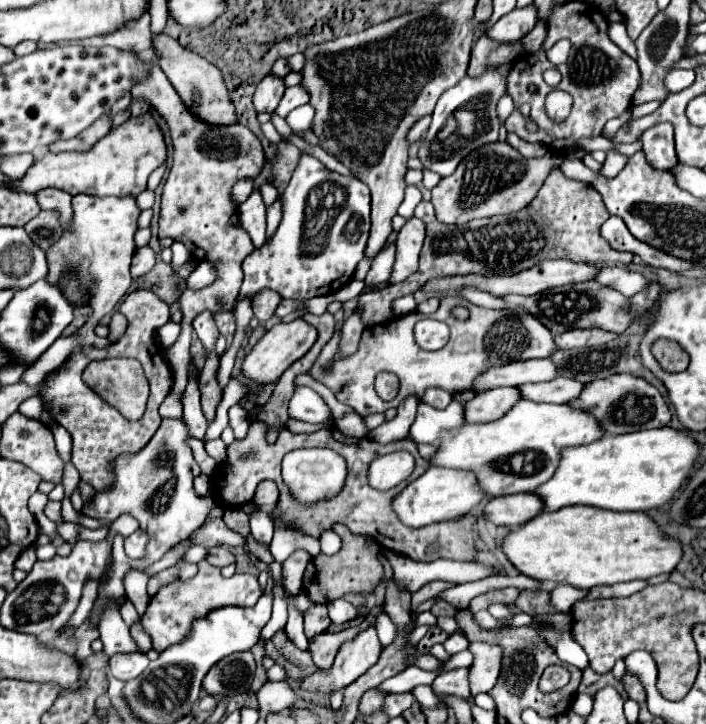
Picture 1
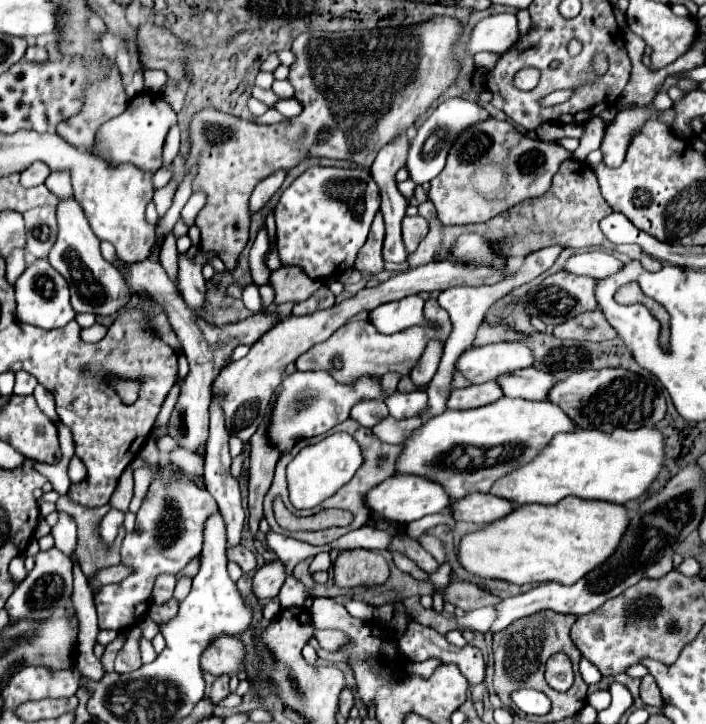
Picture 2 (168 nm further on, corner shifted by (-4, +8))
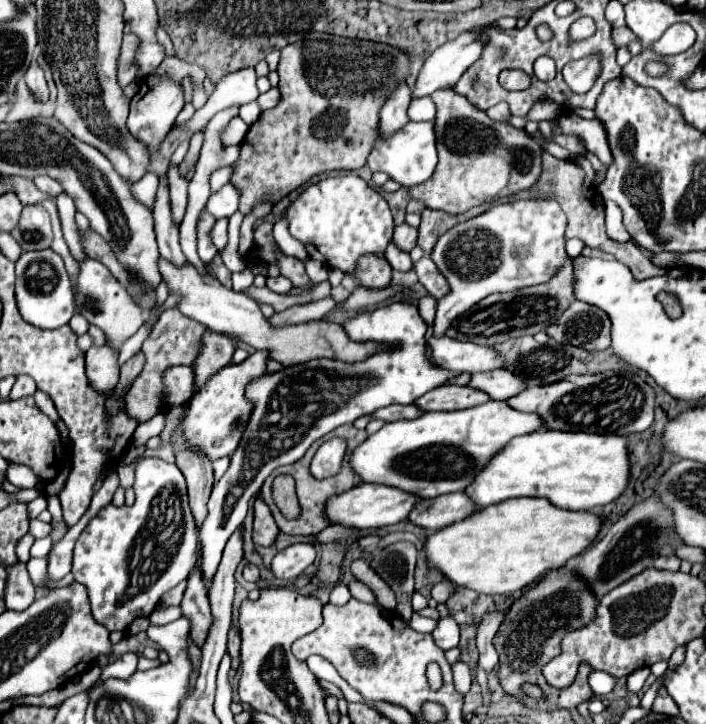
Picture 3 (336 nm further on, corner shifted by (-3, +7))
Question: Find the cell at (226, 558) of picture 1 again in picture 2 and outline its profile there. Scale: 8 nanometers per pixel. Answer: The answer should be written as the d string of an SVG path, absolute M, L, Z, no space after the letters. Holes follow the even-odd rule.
M244 546L228 548L226 556L228 556L228 560L234 560L242 568L242 572L252 572L256 568L256 556L250 550L246 550Z

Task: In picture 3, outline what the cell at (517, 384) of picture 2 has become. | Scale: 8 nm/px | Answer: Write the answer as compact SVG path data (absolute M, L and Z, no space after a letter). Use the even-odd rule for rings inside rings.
M507 369L473 373L469 385L485 391L491 399L499 399L499 401L509 401L511 397L519 395L527 387L525 379L519 373L511 373Z

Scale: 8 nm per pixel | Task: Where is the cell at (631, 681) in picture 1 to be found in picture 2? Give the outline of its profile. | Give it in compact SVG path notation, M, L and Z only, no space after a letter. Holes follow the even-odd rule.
M648 674L648 676L642 678L642 684L640 684L640 698L644 700L644 704L662 708L662 694L660 694L660 688L658 688L654 676Z

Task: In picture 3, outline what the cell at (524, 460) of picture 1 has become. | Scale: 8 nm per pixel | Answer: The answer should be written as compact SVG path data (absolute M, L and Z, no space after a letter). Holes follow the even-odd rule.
M489 399L487 403L461 411L429 411L413 421L393 421L385 423L375 435L369 435L363 445L359 445L351 455L351 467L363 477L365 483L383 483L399 487L407 493L417 493L423 499L433 499L439 495L465 491L481 473L481 469L509 445L513 437L529 435L545 427L545 421L537 413L523 413L507 403Z

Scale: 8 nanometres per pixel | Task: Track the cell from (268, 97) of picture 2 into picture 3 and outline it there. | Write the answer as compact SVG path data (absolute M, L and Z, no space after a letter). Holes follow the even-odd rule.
M253 67L241 69L237 73L225 75L225 79L221 79L213 91L213 95L209 97L209 101L195 111L195 115L185 123L185 127L197 131L203 125L207 125L207 121L221 109L231 107L231 105L245 105L251 103L259 97L257 91L257 75L253 71Z

